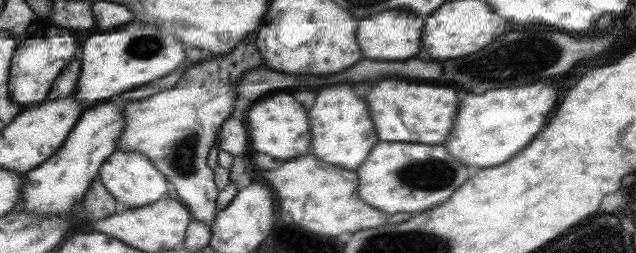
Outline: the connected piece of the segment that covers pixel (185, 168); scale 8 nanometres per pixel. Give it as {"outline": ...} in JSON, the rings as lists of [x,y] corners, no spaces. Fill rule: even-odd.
{"outline":[[[245,41],[241,45],[235,45],[231,53],[213,55],[213,53],[207,52],[203,54],[203,59],[205,61],[197,67],[191,67],[185,73],[185,79],[181,79],[179,85],[175,85],[173,89],[155,93],[155,95],[151,95],[151,97],[144,100],[127,102],[126,107],[123,108],[126,125],[123,128],[120,143],[117,144],[117,150],[145,153],[151,159],[153,165],[161,173],[164,173],[169,181],[173,182],[180,201],[188,206],[192,219],[199,220],[211,228],[217,217],[216,205],[220,189],[217,188],[214,171],[207,164],[208,155],[211,148],[218,143],[224,123],[231,118],[229,115],[233,111],[235,97],[239,97],[237,91],[235,91],[237,80],[251,68],[261,67],[261,65],[265,68],[265,59],[261,55],[261,51],[257,49],[256,43],[253,45],[253,43],[245,43]]]}

